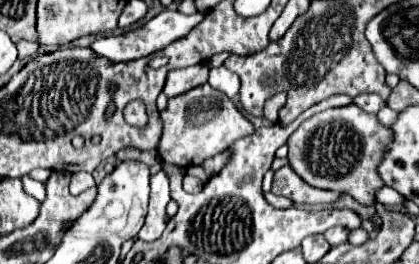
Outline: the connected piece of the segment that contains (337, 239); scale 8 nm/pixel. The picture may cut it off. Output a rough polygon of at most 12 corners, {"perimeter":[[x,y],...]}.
{"perimeter":[[331,228],[325,238],[331,246],[349,240],[349,228]]}

